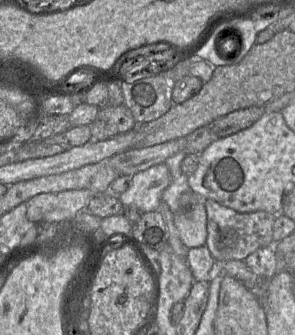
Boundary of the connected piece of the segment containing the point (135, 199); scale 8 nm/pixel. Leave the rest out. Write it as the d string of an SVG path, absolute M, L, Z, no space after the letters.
M166 163L157 164L133 175L131 185L118 198L123 205L135 206L141 213L158 211L163 192L170 183Z

